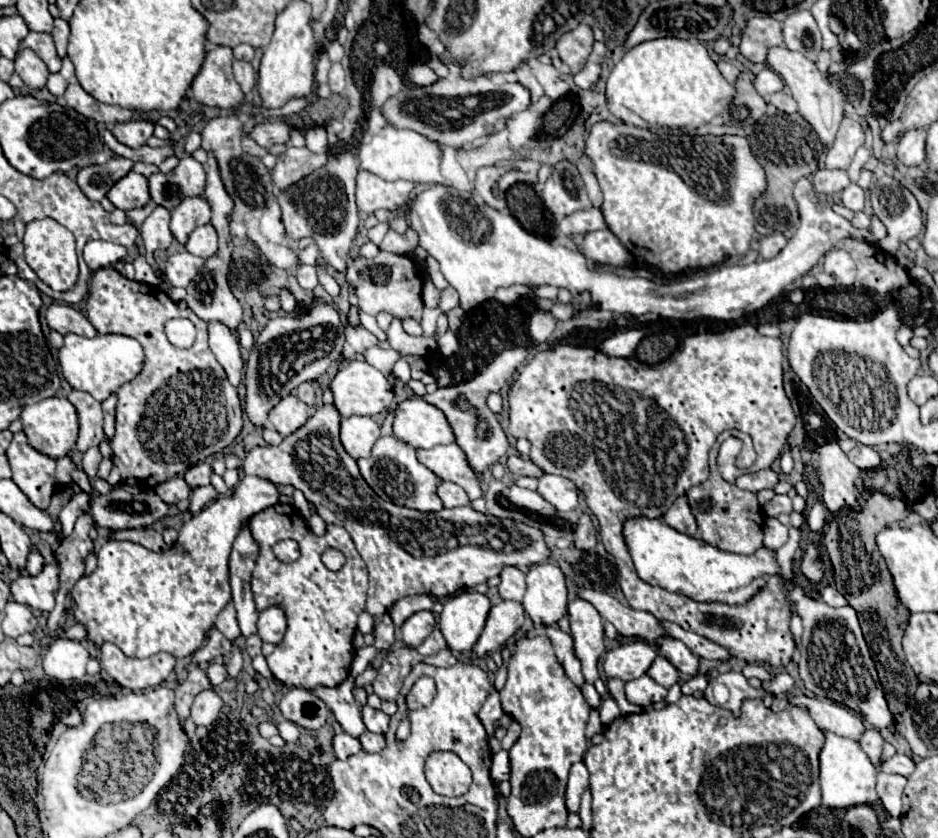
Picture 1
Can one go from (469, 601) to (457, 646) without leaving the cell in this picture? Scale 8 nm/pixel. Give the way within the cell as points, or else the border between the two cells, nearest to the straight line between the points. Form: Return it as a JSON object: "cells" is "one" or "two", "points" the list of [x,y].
{"cells":"one","points":[[463,622]]}

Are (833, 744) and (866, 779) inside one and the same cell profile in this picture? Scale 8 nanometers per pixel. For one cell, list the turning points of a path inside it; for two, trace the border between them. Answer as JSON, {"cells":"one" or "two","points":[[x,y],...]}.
{"cells":"one","points":[[850,763]]}

